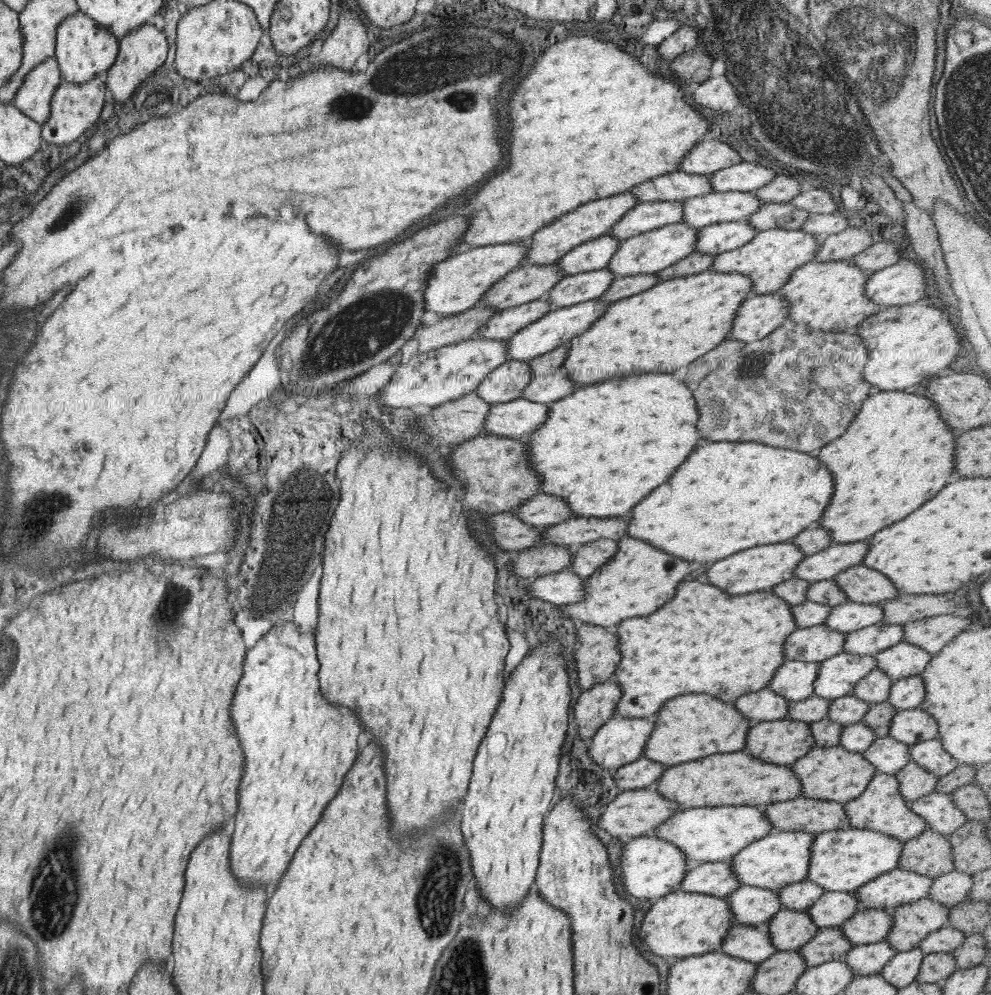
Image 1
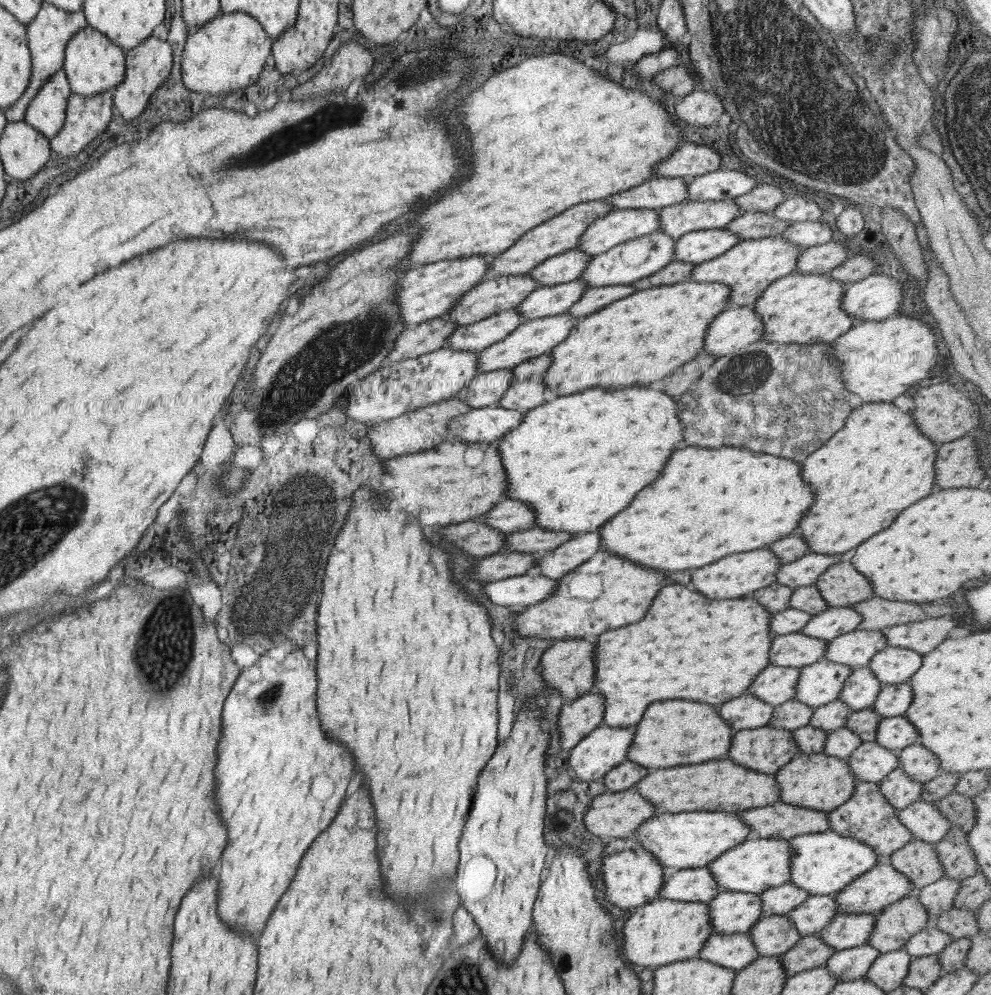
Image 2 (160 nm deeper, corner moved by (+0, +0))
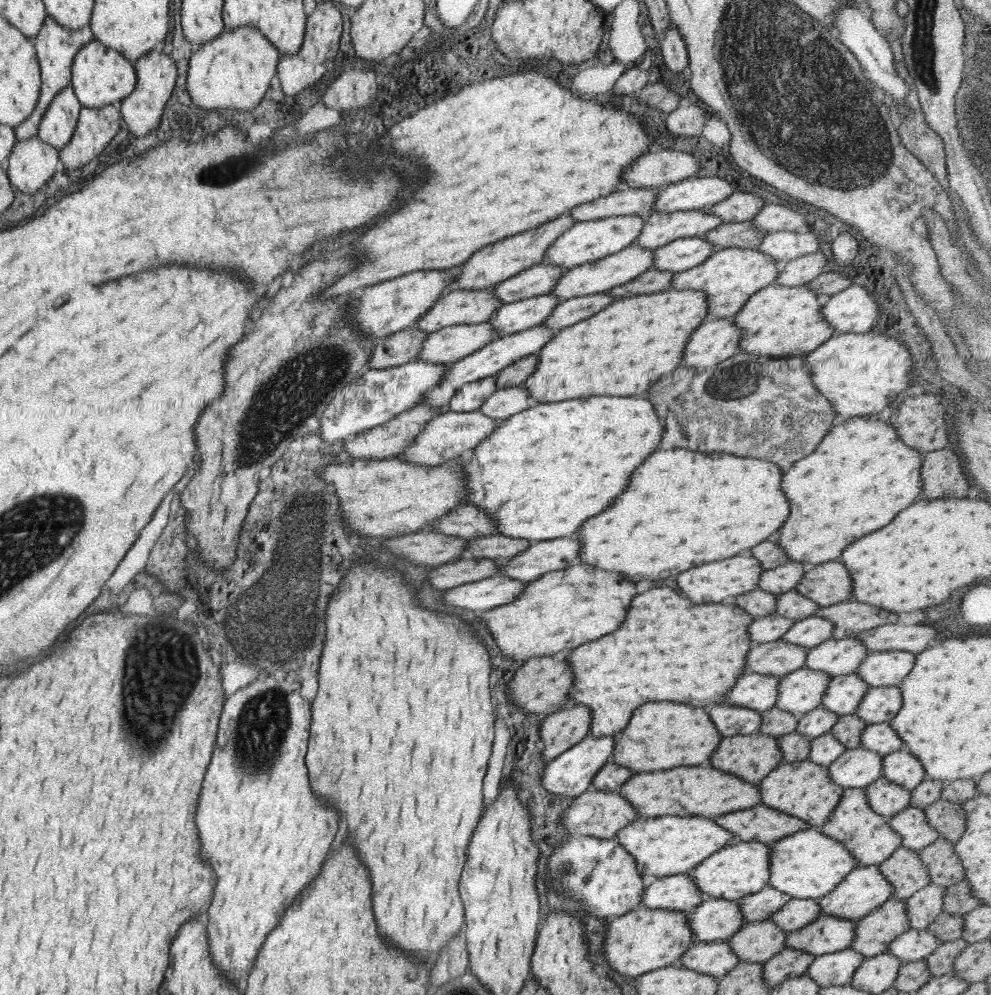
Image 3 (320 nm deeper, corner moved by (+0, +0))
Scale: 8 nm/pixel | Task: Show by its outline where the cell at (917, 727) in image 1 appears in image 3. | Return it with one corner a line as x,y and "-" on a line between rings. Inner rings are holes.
881,722
864,728
860,734
860,746
883,756
901,749
903,744
889,724

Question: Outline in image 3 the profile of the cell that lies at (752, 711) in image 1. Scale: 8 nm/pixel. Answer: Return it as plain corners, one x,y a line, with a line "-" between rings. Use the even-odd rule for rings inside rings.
723,702
709,706
706,711
721,738
752,734
760,723
759,712

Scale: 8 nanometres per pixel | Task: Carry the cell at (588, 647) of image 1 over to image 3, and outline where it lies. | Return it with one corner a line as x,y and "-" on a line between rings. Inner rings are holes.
564,654
552,656
535,656
522,662
519,668
512,674
506,684
508,700
523,712
532,712
539,716
557,712
569,705
568,688
572,683
572,672

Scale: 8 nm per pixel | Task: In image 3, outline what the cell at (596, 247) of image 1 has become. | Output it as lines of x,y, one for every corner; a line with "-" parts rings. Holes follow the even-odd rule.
545,261
530,266
494,284
489,289
502,304
507,304
548,294
550,288
557,282
563,272
565,272
565,268
548,264

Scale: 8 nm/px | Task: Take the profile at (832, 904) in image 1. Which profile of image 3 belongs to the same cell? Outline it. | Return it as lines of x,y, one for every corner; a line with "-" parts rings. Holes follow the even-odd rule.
789,898
770,917
779,929
785,933
799,930
811,924
821,914
817,900
807,898

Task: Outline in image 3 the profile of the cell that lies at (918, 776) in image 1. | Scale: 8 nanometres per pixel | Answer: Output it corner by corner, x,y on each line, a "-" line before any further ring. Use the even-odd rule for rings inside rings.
882,776
863,789
869,808
879,816
890,818
908,806
910,791

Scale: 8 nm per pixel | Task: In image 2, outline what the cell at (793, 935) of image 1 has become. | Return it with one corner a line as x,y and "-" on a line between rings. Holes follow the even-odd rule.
764,915
747,932
759,956
778,956
799,942
797,929
785,915

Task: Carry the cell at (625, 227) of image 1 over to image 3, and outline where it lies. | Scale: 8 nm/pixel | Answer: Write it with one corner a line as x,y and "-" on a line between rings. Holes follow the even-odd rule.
625,215
575,222
550,244
544,254
543,262
546,261
548,264
554,264
554,266
559,266
566,270
615,254
632,244
641,230
643,221
644,218
639,215

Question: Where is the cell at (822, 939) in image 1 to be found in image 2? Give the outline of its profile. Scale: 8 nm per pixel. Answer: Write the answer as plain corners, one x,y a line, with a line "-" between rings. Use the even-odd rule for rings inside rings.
815,935
801,937
799,942
787,952
778,955
784,973
787,977
798,972
823,966
835,949
825,945
825,942

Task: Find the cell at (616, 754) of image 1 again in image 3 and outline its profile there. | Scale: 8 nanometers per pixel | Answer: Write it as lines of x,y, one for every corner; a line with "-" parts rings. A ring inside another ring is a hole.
590,735
583,737
577,744
547,762
540,778
540,785
547,792
565,798
576,797
583,791
590,789
593,775
602,767
602,764
611,760
611,751
615,742
613,738
613,735
595,738

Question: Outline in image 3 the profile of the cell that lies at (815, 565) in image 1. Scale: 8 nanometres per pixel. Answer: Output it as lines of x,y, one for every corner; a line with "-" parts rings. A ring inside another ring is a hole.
786,562
783,566
762,571
756,586
769,594
784,594
794,588
808,568
803,562

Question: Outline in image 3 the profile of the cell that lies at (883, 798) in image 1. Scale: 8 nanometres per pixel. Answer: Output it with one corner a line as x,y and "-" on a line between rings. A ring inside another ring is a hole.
863,788
843,789
839,802
819,827
819,831
839,841
850,851
859,867
882,863
901,842
900,836
888,825
887,818
875,814
869,808

